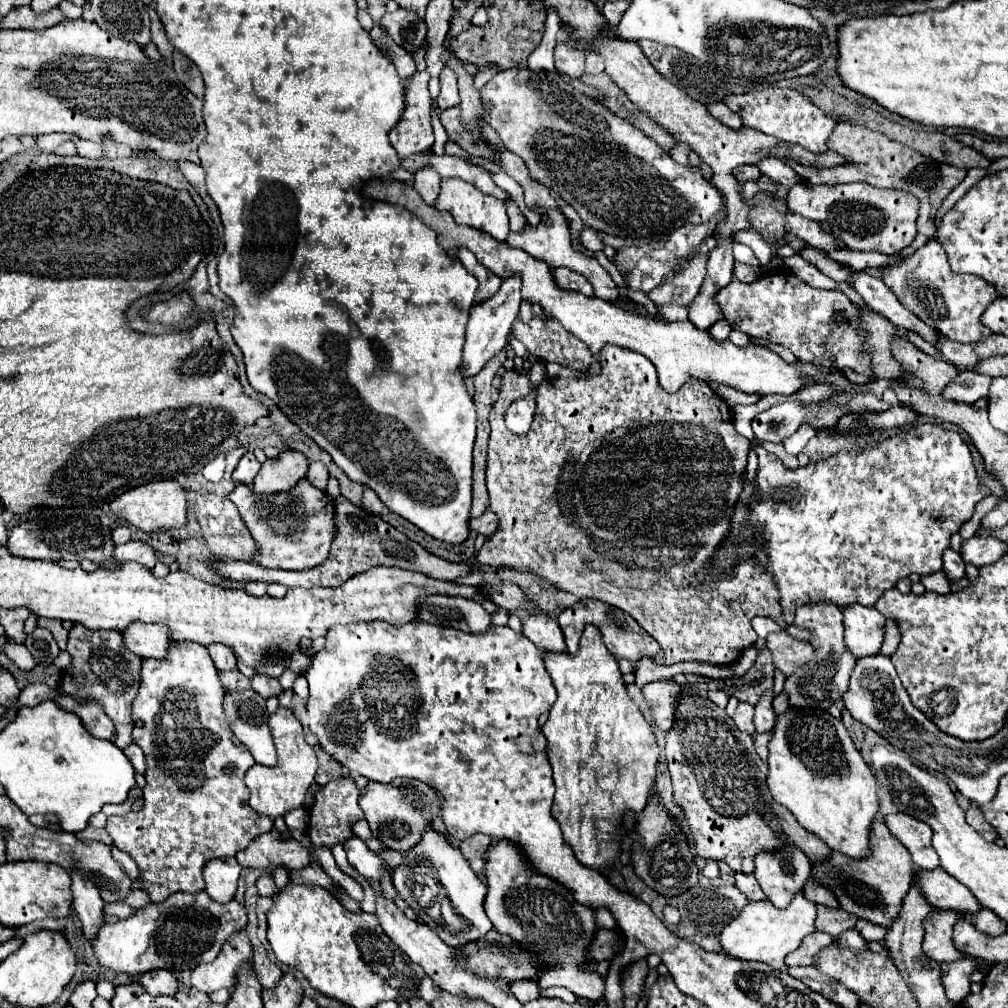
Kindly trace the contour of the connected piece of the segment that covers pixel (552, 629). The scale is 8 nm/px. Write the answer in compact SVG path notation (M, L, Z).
M542 611L532 613L522 621L522 633L542 651L566 651L558 619L548 617Z

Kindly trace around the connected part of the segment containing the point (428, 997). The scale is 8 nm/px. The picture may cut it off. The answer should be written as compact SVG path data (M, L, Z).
M428 975L418 985L418 997L422 997L424 1001L434 1001L434 997L436 997L434 983L432 983L432 979L428 979Z

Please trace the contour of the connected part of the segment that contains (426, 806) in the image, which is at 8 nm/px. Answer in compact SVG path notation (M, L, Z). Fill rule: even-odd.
M394 779L388 785L368 781L360 793L360 807L376 839L380 839L380 843L384 843L388 849L396 849L400 853L414 847L422 833L432 827L432 817L440 815L440 799L436 797L436 791L414 779Z

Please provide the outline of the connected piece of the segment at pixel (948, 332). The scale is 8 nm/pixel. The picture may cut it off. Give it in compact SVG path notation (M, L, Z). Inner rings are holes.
M928 241L914 255L900 259L898 265L884 267L882 281L908 311L952 341L976 343L982 337L992 335L992 331L982 325L980 315L984 313L984 305L990 305L992 299L998 297L996 289L984 285L976 275L952 275L946 251L938 241Z

